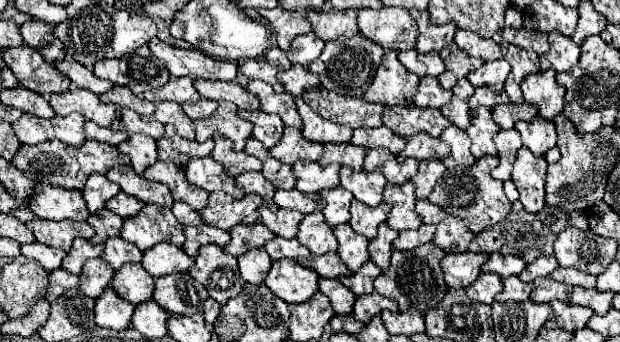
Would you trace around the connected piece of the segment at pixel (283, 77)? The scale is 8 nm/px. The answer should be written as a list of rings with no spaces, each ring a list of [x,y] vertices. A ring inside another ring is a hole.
[[[293,65],[287,71],[281,71],[277,75],[277,79],[279,79],[279,83],[285,85],[285,91],[291,93],[293,97],[303,95],[305,91],[319,85],[319,75],[307,71],[307,67],[299,67],[299,65]]]

